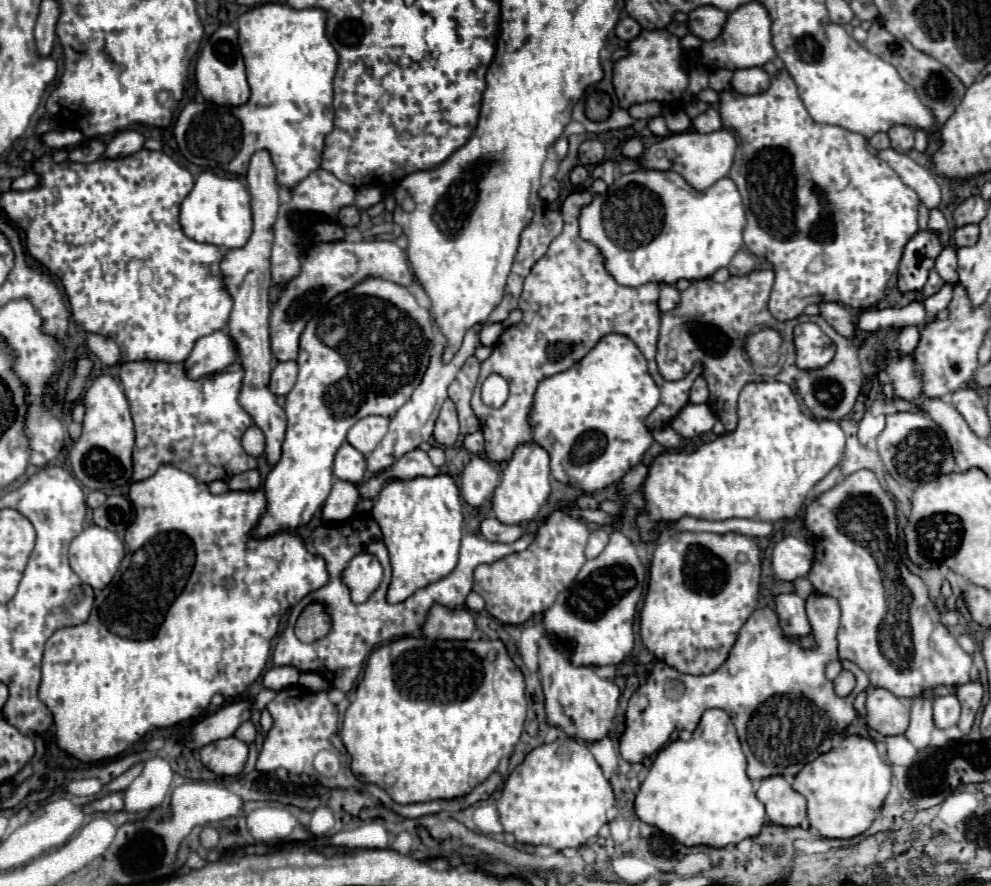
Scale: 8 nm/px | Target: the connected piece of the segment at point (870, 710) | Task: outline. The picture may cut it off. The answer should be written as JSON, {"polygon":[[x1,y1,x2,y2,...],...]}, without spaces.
{"polygon":[[883,688,867,690,867,726,883,736,905,734,909,724,909,708]]}

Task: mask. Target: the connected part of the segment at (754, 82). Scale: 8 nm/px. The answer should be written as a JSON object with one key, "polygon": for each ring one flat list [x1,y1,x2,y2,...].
{"polygon":[[747,68,733,72,733,88,739,94,761,94,769,88,769,74,763,68]]}

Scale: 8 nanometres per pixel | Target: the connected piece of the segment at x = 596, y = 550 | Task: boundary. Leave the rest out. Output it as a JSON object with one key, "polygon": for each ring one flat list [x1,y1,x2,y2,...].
{"polygon":[[595,528,591,532,591,538,589,538,589,544,587,544,587,550,585,550,585,556,587,558,595,558,603,552,603,548,607,546,607,530,605,528]]}

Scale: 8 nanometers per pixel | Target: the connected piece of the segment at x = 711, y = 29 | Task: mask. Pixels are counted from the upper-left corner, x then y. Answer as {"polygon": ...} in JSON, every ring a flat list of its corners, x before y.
{"polygon":[[701,6,689,12,689,28,703,40,715,40,723,30,725,20,727,14,715,6]]}

